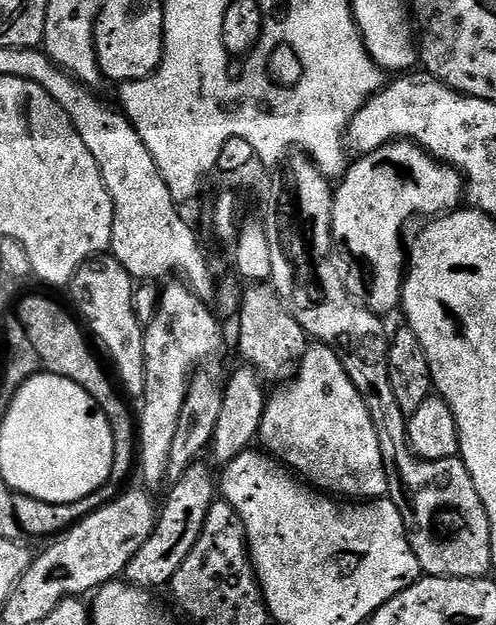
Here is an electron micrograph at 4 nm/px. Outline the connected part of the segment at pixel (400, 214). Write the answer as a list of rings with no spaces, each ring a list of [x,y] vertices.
[[[388,143],[369,155],[359,156],[345,171],[343,179],[335,184],[332,196],[332,241],[339,254],[341,251],[342,254],[348,255],[349,272],[347,271],[346,282],[358,296],[359,302],[381,317],[387,316],[387,311],[392,311],[395,307],[397,310],[402,303],[406,274],[406,243],[404,247],[403,241],[400,240],[404,226],[415,215],[439,217],[457,210],[465,199],[463,175],[445,163],[439,163],[416,143]]]

